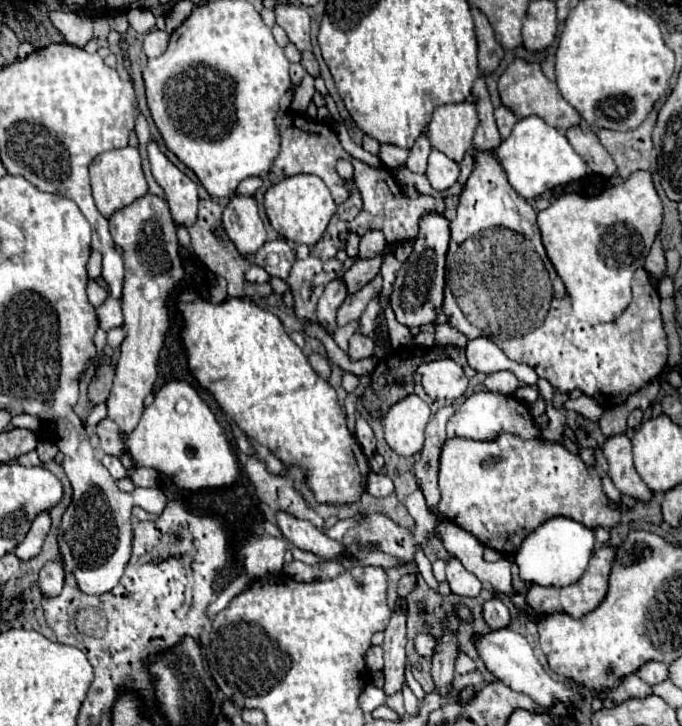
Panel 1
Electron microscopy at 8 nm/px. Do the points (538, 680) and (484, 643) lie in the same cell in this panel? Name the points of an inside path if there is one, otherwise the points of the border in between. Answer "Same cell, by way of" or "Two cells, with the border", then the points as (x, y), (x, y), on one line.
Same cell, by way of (536, 682)

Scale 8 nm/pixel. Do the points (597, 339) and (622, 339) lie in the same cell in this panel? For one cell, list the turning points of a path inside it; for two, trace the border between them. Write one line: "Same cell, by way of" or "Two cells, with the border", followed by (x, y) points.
Same cell, by way of (600, 348)

